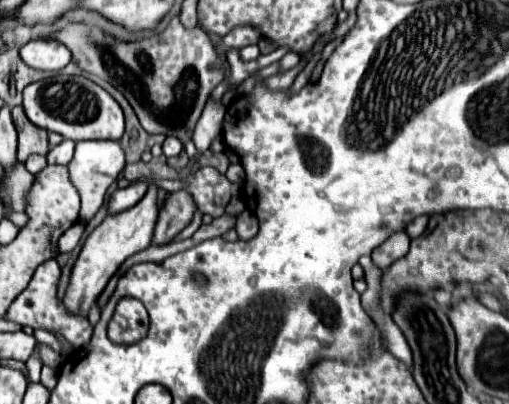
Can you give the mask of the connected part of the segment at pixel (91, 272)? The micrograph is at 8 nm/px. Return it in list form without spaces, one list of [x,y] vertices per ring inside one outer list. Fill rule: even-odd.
[[[146,197],[136,203],[136,207],[130,207],[128,211],[120,211],[120,215],[108,215],[86,239],[80,257],[72,269],[70,285],[64,295],[64,305],[78,315],[88,315],[92,303],[96,297],[104,291],[110,277],[120,269],[124,259],[144,251],[152,243],[154,227],[156,227],[158,207],[156,201],[146,201]]]

